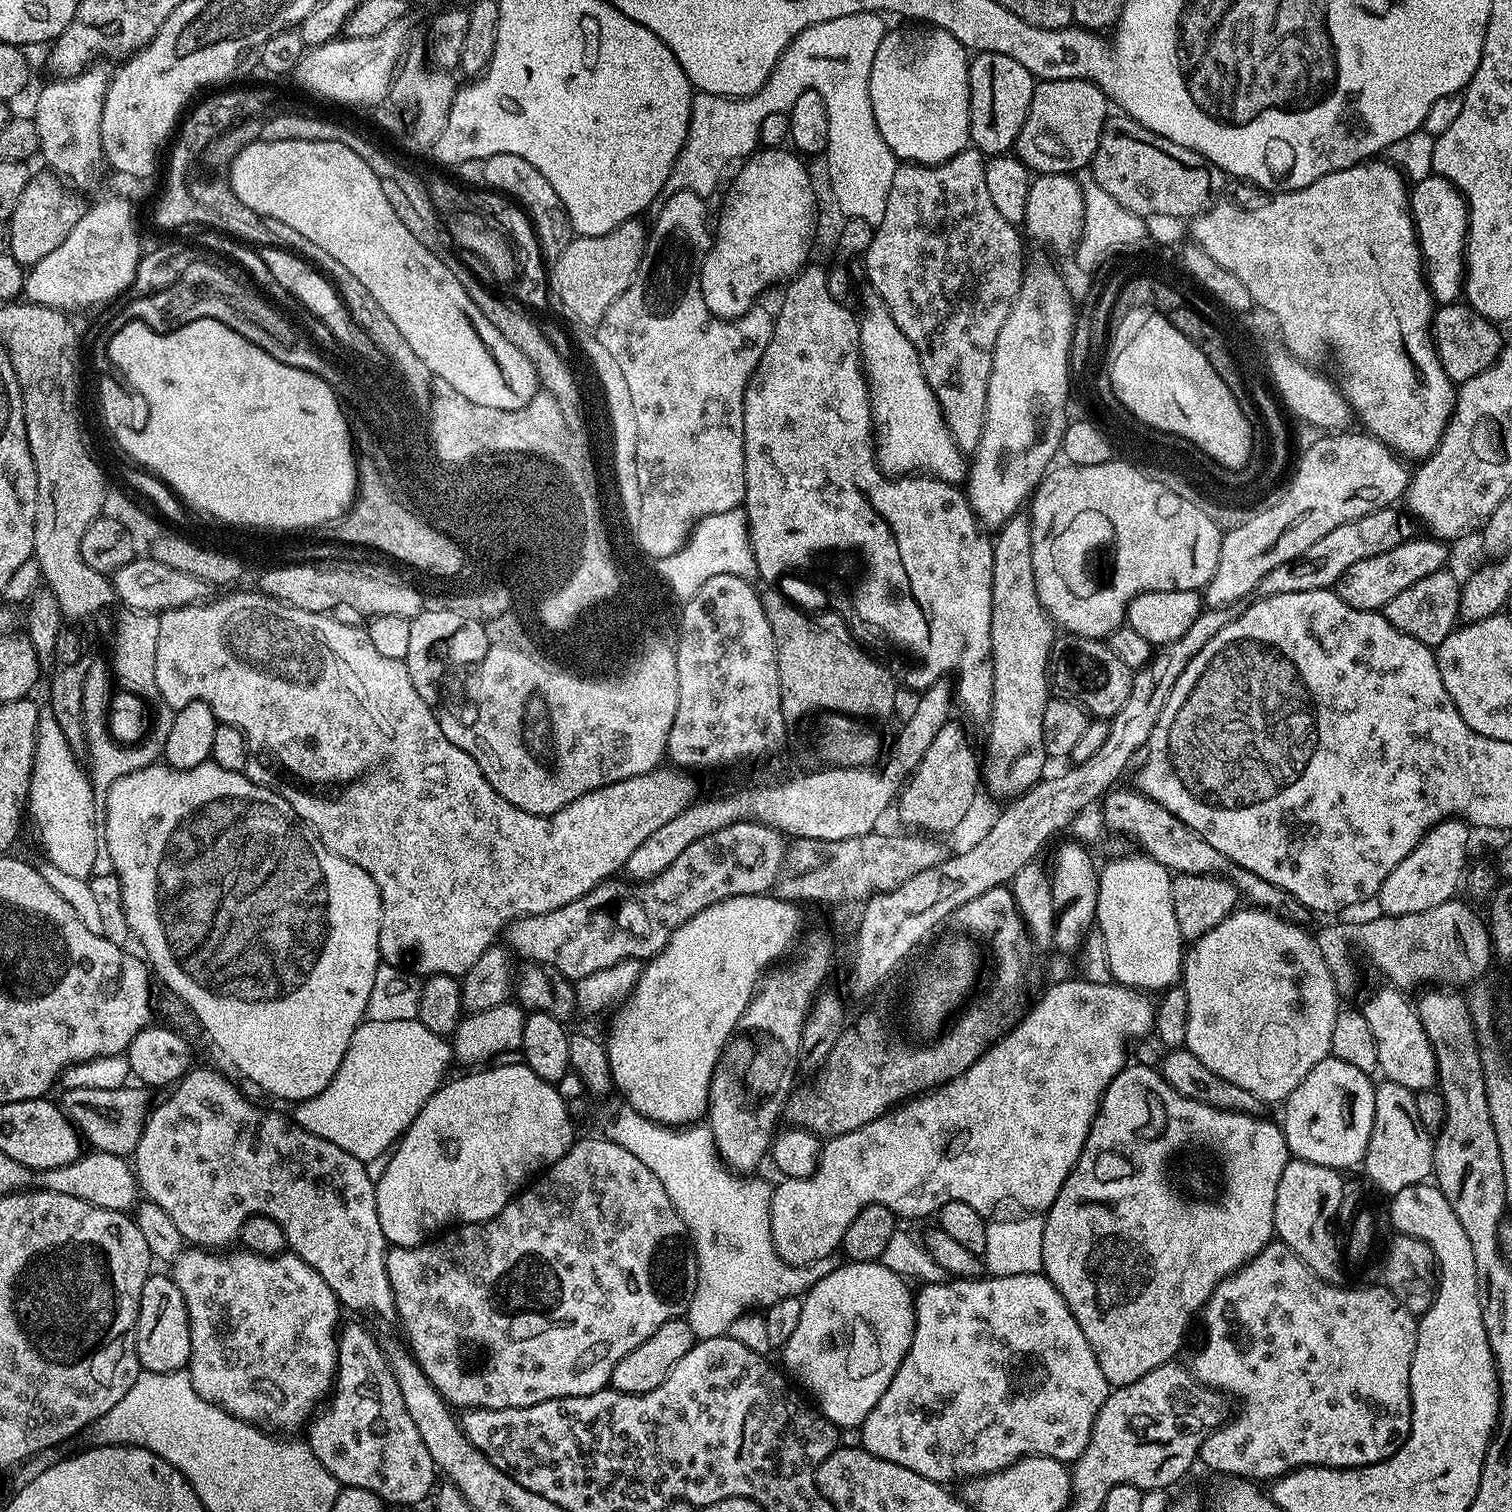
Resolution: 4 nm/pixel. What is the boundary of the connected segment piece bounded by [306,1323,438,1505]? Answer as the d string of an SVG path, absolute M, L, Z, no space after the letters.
M346 1324L338 1332L335 1385L326 1406L321 1407L307 1425L306 1443L318 1462L322 1462L322 1466L326 1466L326 1470L330 1470L330 1474L345 1488L369 1488L389 1505L416 1504L428 1495L429 1499L437 1483L438 1469L430 1458L430 1450L426 1450L426 1442L422 1442L422 1434L418 1434L418 1426L414 1426L406 1411L402 1390L398 1390L398 1382L388 1368L381 1341L376 1341L360 1324Z

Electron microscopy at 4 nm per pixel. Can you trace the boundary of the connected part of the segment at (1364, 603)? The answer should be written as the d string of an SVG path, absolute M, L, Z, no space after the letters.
M1413 538L1404 544L1394 546L1394 550L1386 550L1382 554L1374 554L1370 558L1362 558L1362 562L1354 562L1346 574L1334 586L1334 591L1354 610L1378 612L1383 610L1390 598L1395 598L1406 590L1406 586L1414 586L1414 582L1422 582L1422 578L1430 578L1430 574L1441 571L1448 563L1449 545L1435 538L1420 540Z

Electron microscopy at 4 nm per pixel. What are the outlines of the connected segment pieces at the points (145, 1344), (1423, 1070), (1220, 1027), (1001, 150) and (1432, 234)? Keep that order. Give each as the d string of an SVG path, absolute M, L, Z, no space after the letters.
M149 1275L146 1286L142 1286L136 1323L136 1353L140 1359L141 1369L145 1372L178 1372L187 1369L190 1358L190 1318L186 1310L186 1298L182 1298L182 1290L178 1290L171 1275L156 1275Z
M1383 986L1365 1004L1362 1011L1366 1022L1370 1022L1370 1031L1374 1034L1374 1046L1378 1046L1379 1071L1383 1079L1398 1082L1398 1086L1406 1086L1411 1092L1423 1093L1423 1088L1437 1087L1436 1055L1430 1046L1430 1040L1426 1038L1426 1032L1420 1021L1420 1015L1416 1013L1413 1001L1407 1000L1405 993L1395 986Z
M1244 906L1228 915L1225 920L1218 922L1210 930L1206 930L1194 941L1191 941L1190 947L1183 953L1182 965L1182 987L1190 998L1190 1010L1188 1011L1188 1021L1186 1022L1186 1047L1189 1052L1206 1066L1206 1070L1214 1070L1218 1078L1226 1078L1226 1082L1234 1082L1242 1090L1254 1094L1261 1102L1268 1100L1277 1100L1283 1102L1287 1100L1289 1094L1331 1053L1330 1037L1334 1031L1334 1018L1338 1018L1342 1001L1341 993L1336 986L1336 979L1332 972L1326 966L1326 958L1322 958L1320 947L1316 945L1313 933L1307 932L1304 926L1291 920L1285 920L1284 917L1277 915L1268 909L1254 908Z
M981 52L971 57L968 65L968 85L970 86L970 130L968 131L971 143L991 158L1007 153L1013 147L1026 122L1026 114L1030 114L1030 102L1034 98L1037 81L1021 66L1014 62L1014 58L1006 58L1006 54Z
M1428 176L1410 188L1412 221L1426 269L1428 291L1437 305L1455 304L1464 290L1464 246L1468 243L1468 203L1446 178Z

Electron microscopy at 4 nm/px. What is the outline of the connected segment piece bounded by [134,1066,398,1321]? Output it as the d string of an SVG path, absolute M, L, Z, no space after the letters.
M193 1067L192 1071L185 1074L168 1094L168 1100L162 1101L157 1108L155 1105L148 1113L148 1120L144 1124L140 1141L136 1144L134 1171L139 1191L170 1216L184 1242L205 1250L224 1250L237 1243L246 1218L269 1216L274 1218L274 1222L278 1222L278 1226L282 1226L288 1239L288 1248L303 1258L307 1264L314 1266L314 1270L318 1270L322 1278L326 1278L326 1286L334 1290L334 1294L340 1299L345 1309L369 1308L370 1311L377 1312L384 1320L397 1319L394 1290L390 1286L390 1278L386 1272L386 1258L390 1243L382 1232L376 1205L376 1185L370 1175L369 1165L365 1161L354 1158L354 1154L346 1154L342 1146L334 1146L334 1142L326 1142L315 1136L313 1132L307 1132L304 1128L298 1127L289 1117L287 1120L282 1113L267 1112L266 1109L251 1104L222 1073L214 1072L210 1068Z

